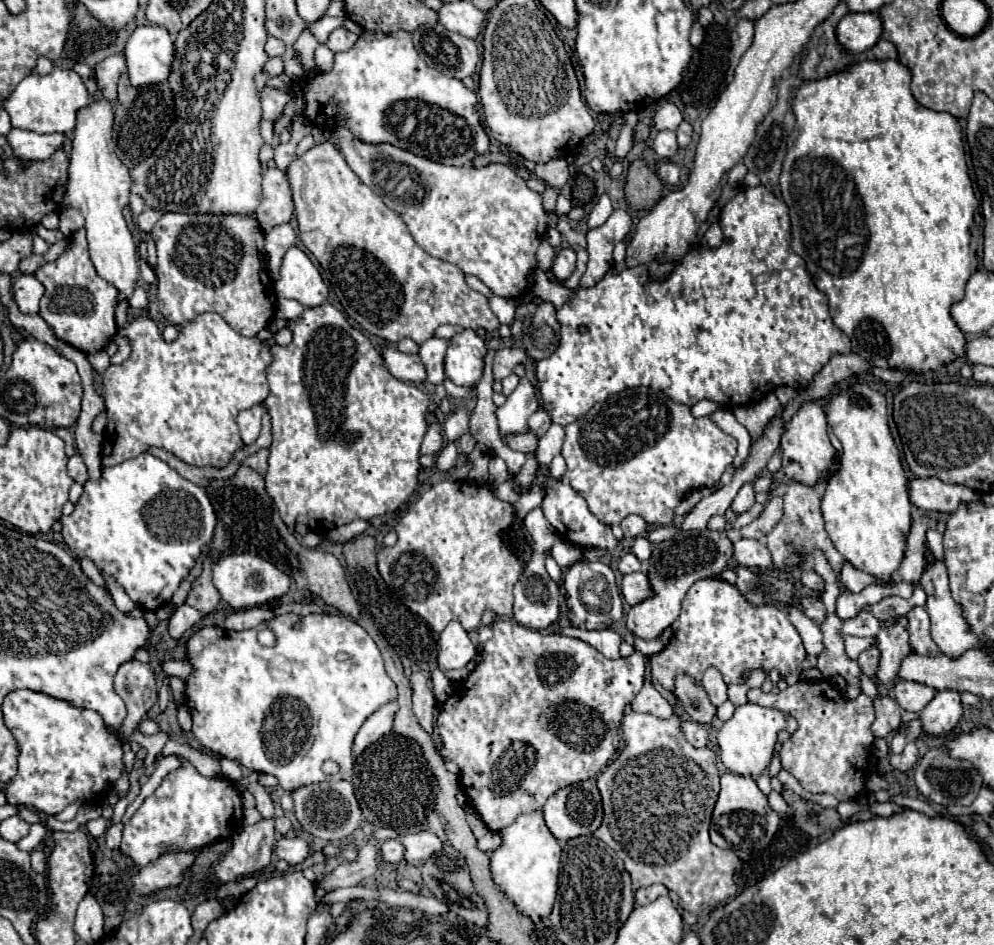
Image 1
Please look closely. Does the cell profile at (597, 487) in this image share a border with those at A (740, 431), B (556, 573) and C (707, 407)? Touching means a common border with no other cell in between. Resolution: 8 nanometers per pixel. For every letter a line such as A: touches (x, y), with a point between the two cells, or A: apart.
A: touches (727, 434)
B: apart
C: touches (697, 416)

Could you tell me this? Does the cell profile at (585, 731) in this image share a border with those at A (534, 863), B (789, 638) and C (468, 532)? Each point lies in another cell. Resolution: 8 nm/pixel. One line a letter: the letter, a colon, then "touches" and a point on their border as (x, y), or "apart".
A: touches (518, 816)
B: touches (646, 665)
C: touches (504, 618)

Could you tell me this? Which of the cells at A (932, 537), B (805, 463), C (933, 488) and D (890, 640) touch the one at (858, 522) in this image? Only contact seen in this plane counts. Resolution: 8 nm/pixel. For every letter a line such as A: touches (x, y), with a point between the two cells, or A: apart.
A: apart
B: touches (826, 419)
C: touches (907, 494)
D: apart

